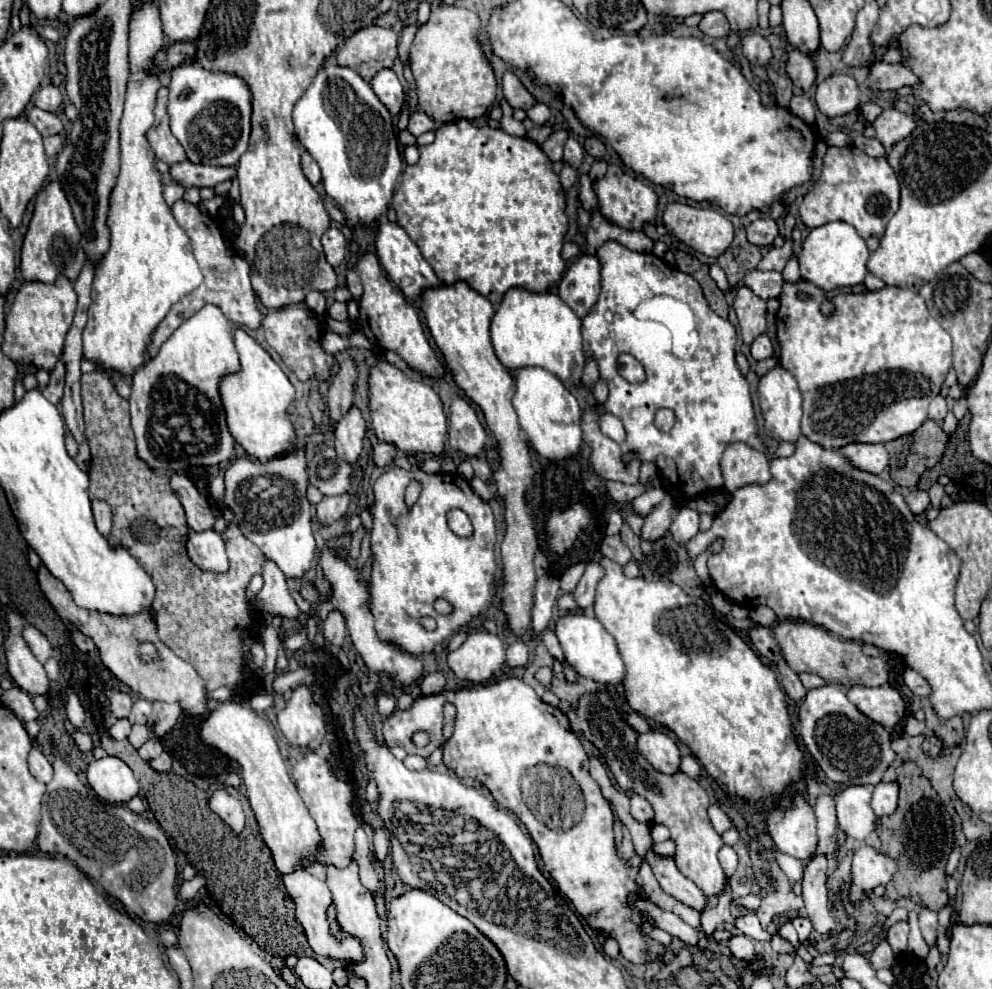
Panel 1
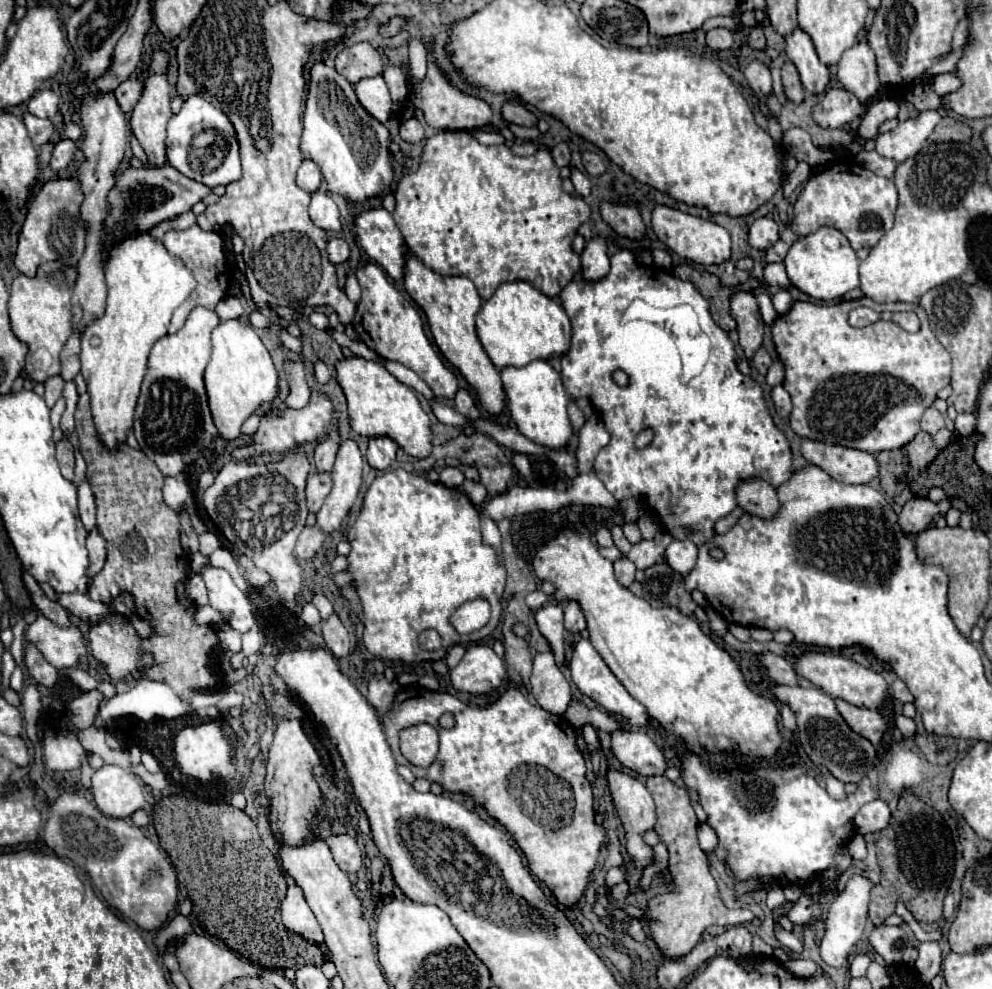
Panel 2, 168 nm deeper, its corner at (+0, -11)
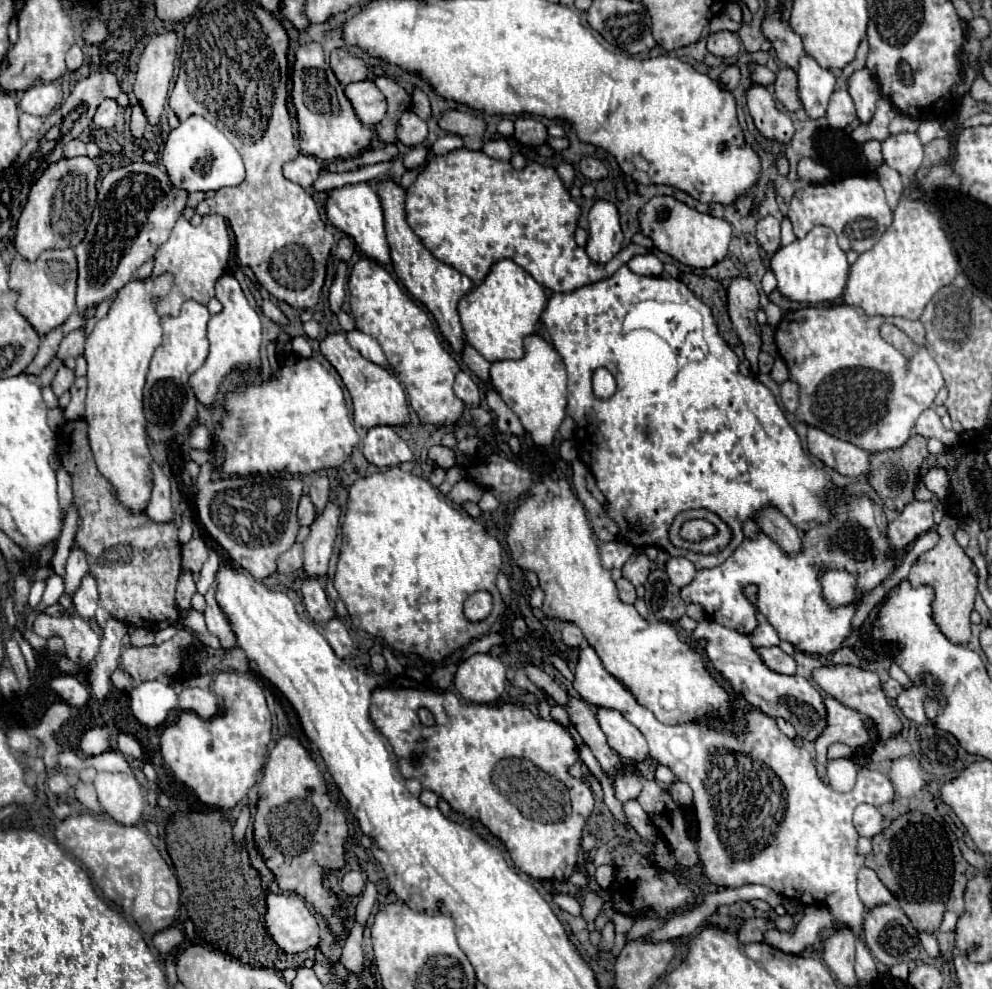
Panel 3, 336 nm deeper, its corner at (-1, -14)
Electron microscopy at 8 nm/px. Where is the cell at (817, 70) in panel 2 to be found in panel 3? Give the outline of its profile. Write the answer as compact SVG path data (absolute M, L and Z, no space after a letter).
M810 55L800 57L796 73L798 73L798 93L808 117L812 119L824 117L828 99L836 85L836 77L828 69L822 69Z

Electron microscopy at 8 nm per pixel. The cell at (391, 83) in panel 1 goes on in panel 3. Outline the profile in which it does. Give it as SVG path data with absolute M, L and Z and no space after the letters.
M366 79L366 81L350 83L346 85L344 93L350 99L350 103L354 105L354 111L364 125L374 127L376 123L380 123L380 119L384 119L386 99L372 81Z

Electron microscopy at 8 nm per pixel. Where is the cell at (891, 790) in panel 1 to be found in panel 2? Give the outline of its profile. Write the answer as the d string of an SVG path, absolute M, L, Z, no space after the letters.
M871 800L867 802L855 816L855 830L859 834L879 832L889 824L891 810L883 800Z

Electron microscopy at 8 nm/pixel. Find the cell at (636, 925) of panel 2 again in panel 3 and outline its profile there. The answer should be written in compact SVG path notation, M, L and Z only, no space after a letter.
M618 912L614 914L611 921L614 924L615 932L626 934L634 924L634 918L628 915L623 915Z

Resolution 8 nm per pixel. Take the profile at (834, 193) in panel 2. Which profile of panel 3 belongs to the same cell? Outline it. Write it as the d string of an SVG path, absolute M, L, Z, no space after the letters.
M848 177L836 183L808 185L804 189L798 189L792 197L788 219L792 221L794 235L798 239L802 239L816 225L824 225L836 233L838 243L844 251L852 249L864 253L872 249L882 233L892 225L892 209L886 203L884 189L874 177Z

